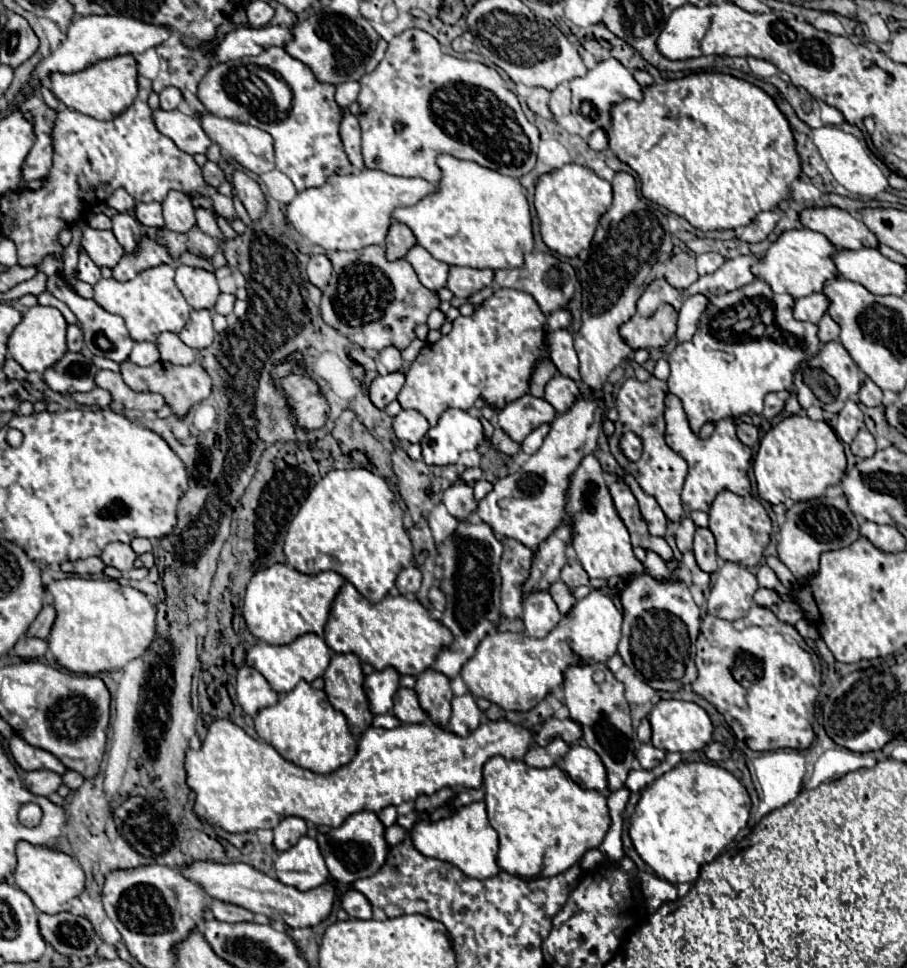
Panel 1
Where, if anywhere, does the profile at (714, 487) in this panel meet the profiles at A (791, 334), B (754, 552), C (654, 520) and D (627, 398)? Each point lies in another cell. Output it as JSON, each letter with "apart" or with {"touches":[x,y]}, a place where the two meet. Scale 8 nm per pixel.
{"A":{"touches":[684,411]},"B":{"touches":[727,490]},"C":"apart","D":{"touches":[676,454]}}

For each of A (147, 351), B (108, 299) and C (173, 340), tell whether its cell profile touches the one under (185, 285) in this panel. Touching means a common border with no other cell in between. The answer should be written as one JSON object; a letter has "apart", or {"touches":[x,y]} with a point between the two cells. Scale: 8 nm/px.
{"A":"apart","B":{"touches":[180,290]},"C":"apart"}

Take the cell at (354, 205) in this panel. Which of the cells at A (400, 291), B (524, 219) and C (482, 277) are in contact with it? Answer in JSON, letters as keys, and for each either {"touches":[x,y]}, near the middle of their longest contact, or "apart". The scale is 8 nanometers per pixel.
{"A":{"touches":[355,250]},"B":{"touches":[416,203]},"C":"apart"}

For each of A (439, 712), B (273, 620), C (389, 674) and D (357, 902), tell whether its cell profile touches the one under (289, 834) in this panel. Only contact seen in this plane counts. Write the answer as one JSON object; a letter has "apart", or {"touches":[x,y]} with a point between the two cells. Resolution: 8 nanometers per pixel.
{"A":"apart","B":"apart","C":"apart","D":"apart"}

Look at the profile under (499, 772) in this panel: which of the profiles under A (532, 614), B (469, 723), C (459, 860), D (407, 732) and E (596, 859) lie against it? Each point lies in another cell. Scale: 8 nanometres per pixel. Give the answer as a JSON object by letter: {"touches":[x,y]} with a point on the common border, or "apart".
{"A":"apart","B":"apart","C":{"touches":[496,834]},"D":{"touches":[491,758]},"E":{"touches":[586,851]}}

